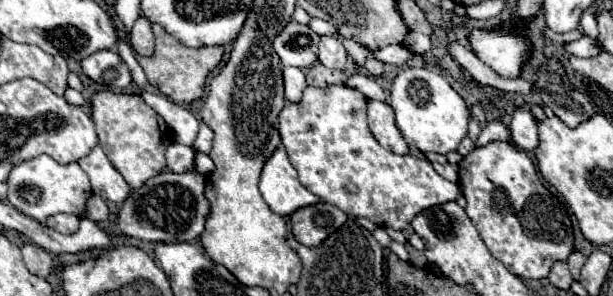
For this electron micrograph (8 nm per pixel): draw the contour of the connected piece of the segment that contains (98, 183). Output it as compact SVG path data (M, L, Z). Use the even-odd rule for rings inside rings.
M99 144L85 158L79 160L79 166L89 176L93 194L99 194L103 200L111 200L115 204L125 202L131 188L125 182L125 178L109 164L109 160Z

